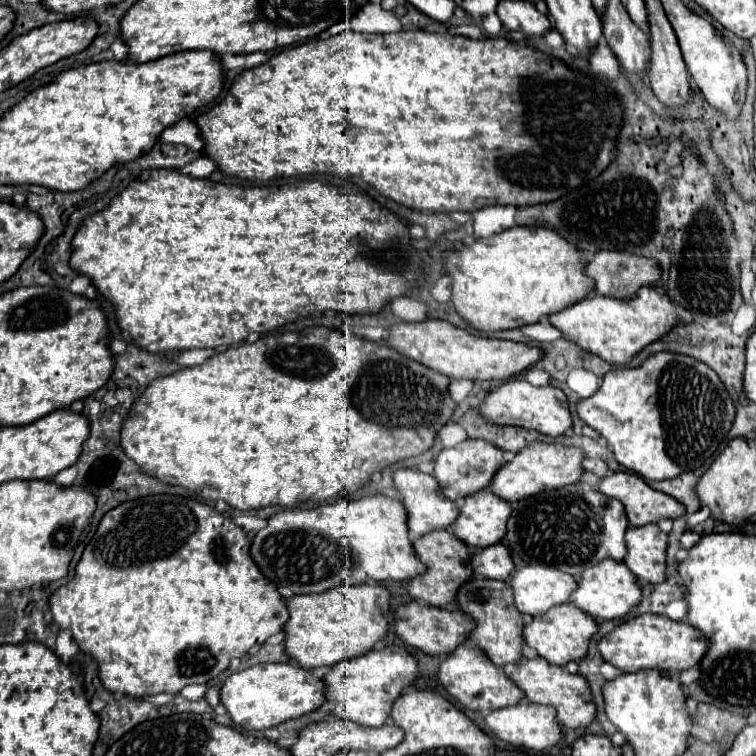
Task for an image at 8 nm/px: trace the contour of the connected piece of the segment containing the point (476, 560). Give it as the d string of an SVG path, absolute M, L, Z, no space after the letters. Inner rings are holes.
M494 544L488 548L474 550L472 570L474 570L474 578L494 578L506 582L508 578L512 578L512 570L516 570L516 566L506 546Z

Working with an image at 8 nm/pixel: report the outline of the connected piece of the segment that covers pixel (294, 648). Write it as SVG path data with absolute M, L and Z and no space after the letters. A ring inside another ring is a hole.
M380 584L338 586L322 594L294 596L286 600L286 606L290 612L290 620L284 626L286 652L308 670L364 656L388 634L390 592Z

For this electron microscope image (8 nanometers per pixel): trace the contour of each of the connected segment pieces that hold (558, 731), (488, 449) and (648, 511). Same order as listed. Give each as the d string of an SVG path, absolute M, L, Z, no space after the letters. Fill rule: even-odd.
M526 700L518 702L516 706L500 708L492 714L488 714L486 724L492 730L492 734L498 736L500 740L504 740L512 746L528 748L528 750L536 750L536 752L556 746L562 738L562 726L556 722L556 712L552 710L552 706L540 706L540 704L532 704Z
M464 440L452 448L444 448L434 462L434 476L440 482L440 488L446 498L462 500L468 494L476 494L476 490L486 488L500 466L504 466L504 452L486 440Z
M616 472L602 478L598 490L610 498L620 500L626 506L628 520L632 526L656 524L662 518L680 518L686 514L684 504L672 496L652 490L638 474Z

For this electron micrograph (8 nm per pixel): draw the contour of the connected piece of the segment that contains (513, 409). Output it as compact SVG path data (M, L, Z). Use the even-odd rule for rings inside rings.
M508 380L502 386L494 388L486 398L480 408L482 416L494 424L500 426L520 426L528 430L536 430L544 436L556 438L562 436L568 428L572 428L572 414L568 408L568 398L560 388L546 386L546 388L536 388L528 384L526 380Z

